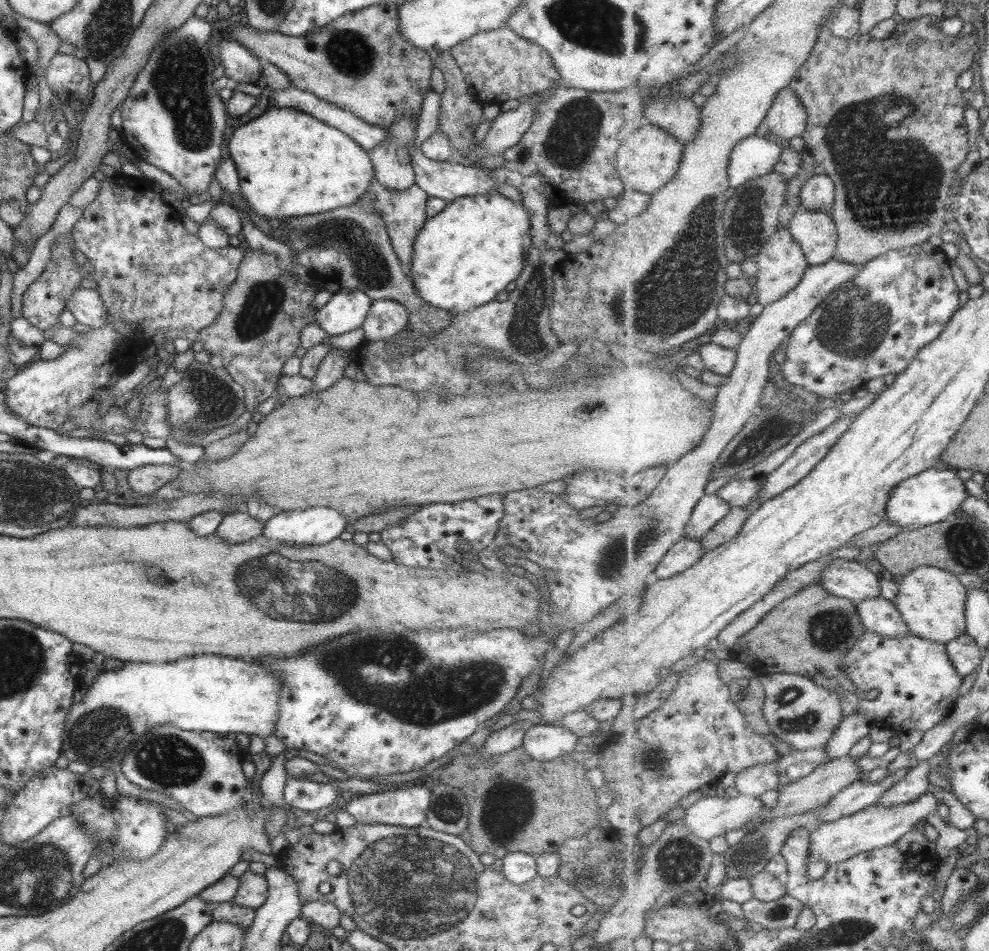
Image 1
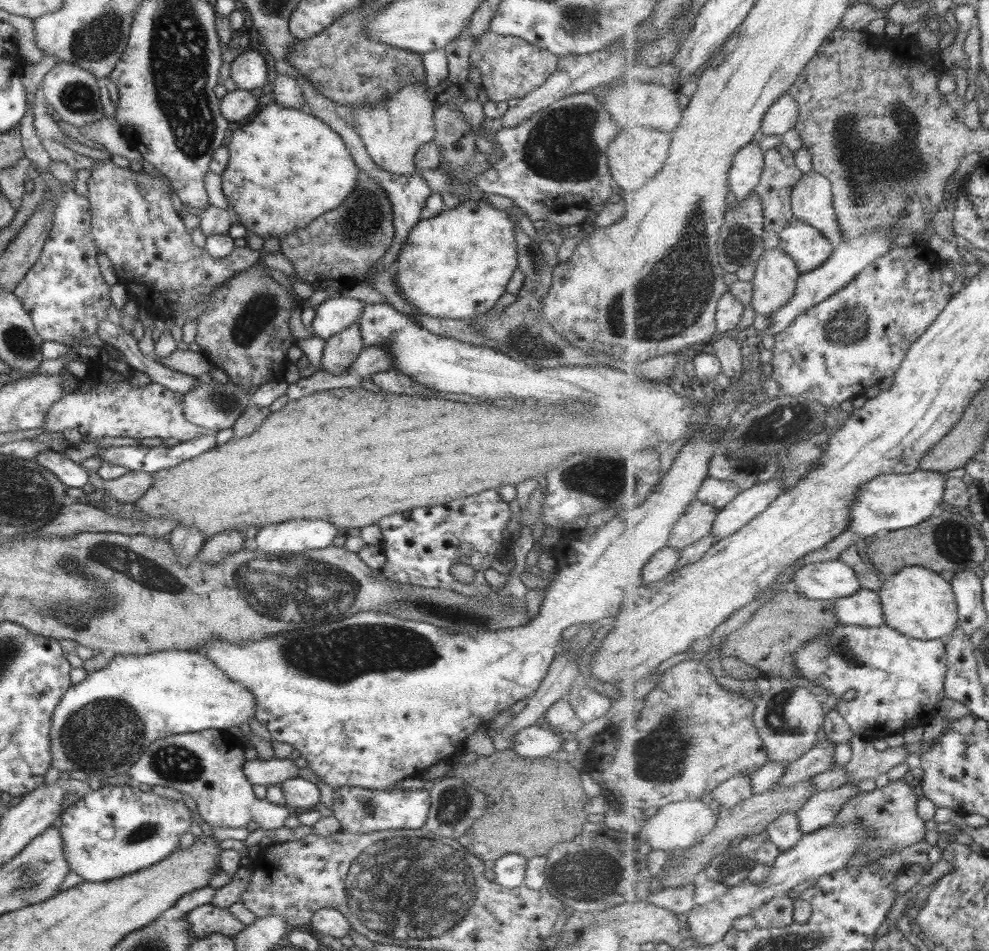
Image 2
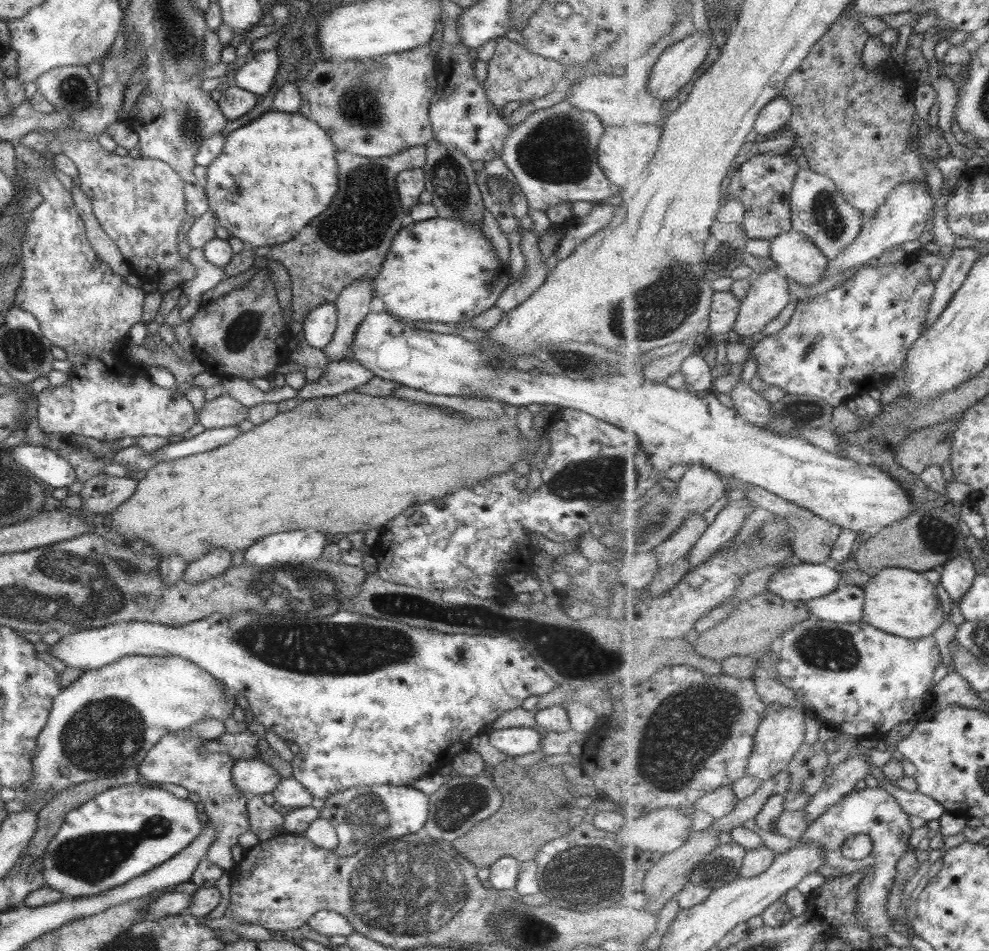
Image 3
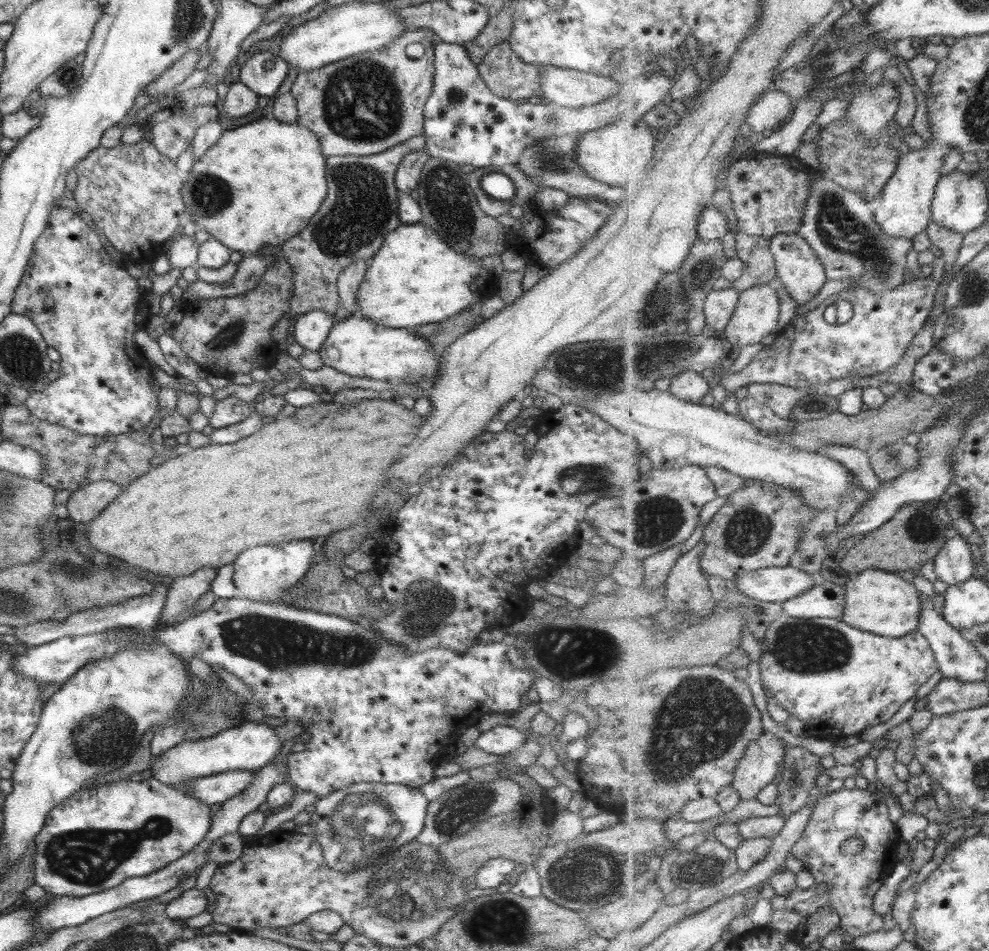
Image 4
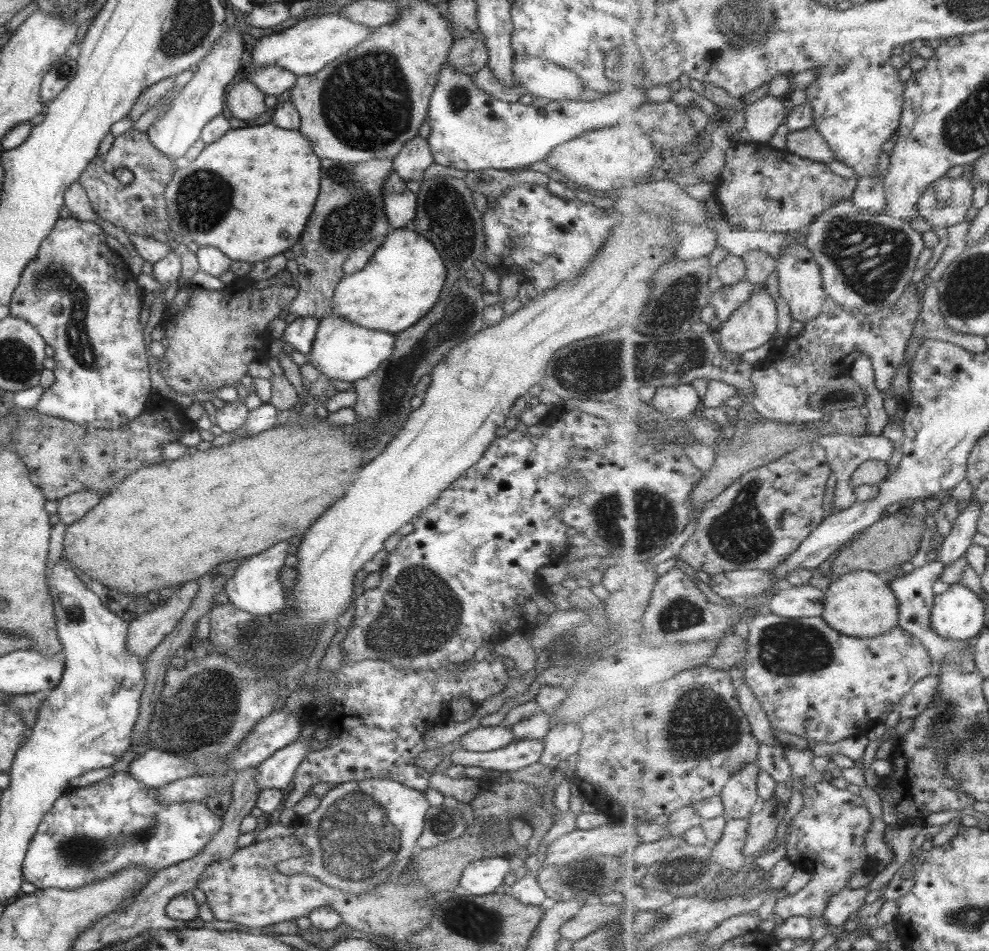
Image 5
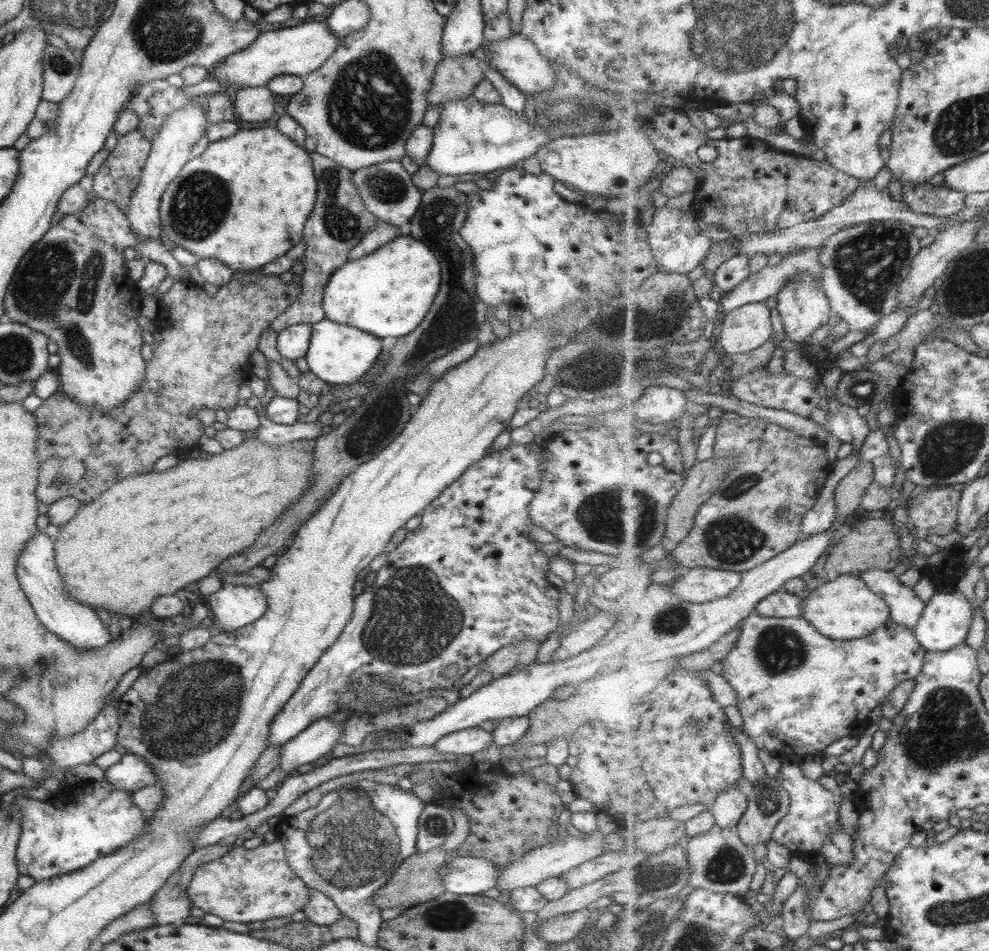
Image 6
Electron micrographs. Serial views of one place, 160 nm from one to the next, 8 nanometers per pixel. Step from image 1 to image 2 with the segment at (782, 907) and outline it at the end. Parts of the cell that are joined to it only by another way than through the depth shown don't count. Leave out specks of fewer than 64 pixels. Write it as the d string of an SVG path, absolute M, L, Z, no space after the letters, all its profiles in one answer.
M782 895L771 899L751 916L758 922L761 928L781 928L794 923L794 899Z

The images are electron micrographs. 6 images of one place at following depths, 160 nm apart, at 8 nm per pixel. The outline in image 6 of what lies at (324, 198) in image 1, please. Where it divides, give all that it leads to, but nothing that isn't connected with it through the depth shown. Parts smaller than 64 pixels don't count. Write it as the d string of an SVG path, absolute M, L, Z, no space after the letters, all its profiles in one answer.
M264 127L259 130L239 130L227 137L210 142L204 148L204 151L196 157L191 156L189 160L181 167L178 175L169 182L164 188L163 194L160 196L158 204L158 218L160 221L161 234L163 240L169 246L180 247L187 252L196 256L198 260L204 258L214 258L219 260L220 264L229 268L234 275L244 275L247 271L259 269L265 264L271 263L275 258L280 257L285 252L288 252L293 246L297 246L302 241L303 222L307 220L307 214L311 212L311 208L315 204L316 197L316 182L313 178L314 174L311 170L311 159L308 152L301 145L297 145L293 140L287 138L283 133L280 133L276 127Z

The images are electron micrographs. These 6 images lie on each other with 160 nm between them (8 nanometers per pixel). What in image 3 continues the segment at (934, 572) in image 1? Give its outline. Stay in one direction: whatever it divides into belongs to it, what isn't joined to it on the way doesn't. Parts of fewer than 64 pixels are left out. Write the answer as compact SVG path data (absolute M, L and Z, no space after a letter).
M886 568L870 576L864 586L863 622L875 625L885 632L907 638L931 636L943 624L943 610L935 591L935 584L923 578L921 571L911 568Z

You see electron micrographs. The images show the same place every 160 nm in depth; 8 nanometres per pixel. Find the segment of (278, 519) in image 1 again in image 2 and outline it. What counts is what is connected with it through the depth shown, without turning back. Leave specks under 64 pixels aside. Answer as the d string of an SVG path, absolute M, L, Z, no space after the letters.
M323 520L263 525L256 531L252 548L263 554L308 554L327 548L340 532Z

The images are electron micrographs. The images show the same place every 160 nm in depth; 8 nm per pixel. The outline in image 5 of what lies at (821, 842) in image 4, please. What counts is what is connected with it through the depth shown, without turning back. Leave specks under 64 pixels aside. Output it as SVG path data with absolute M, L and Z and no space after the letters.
M821 780L814 785L800 791L803 798L802 808L799 809L792 819L790 832L786 842L786 857L793 862L797 869L811 873L813 878L809 884L802 888L794 895L787 896L776 902L776 907L771 912L771 916L767 920L759 923L757 930L763 933L772 934L774 929L773 915L777 914L783 920L791 916L824 916L827 905L843 890L849 886L849 878L855 870L871 871L874 874L879 872L878 864L881 861L867 854L865 848L865 836L871 828L871 812L865 806L865 800L858 794L849 792L846 789L837 788L832 782Z

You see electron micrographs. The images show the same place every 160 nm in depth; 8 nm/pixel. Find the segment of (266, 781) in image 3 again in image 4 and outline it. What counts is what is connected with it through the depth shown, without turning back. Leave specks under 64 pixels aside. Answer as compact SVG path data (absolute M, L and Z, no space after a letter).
M229 770L193 779L189 790L191 796L205 803L222 804L241 792L251 782L256 770Z

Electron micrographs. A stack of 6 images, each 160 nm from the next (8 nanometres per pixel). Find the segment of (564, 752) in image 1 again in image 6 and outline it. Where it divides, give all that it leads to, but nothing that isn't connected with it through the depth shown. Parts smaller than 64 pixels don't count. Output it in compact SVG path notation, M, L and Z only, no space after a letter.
M479 727L467 728L452 734L441 736L433 749L441 755L473 755L477 751L488 748L492 742L491 734L481 730Z

